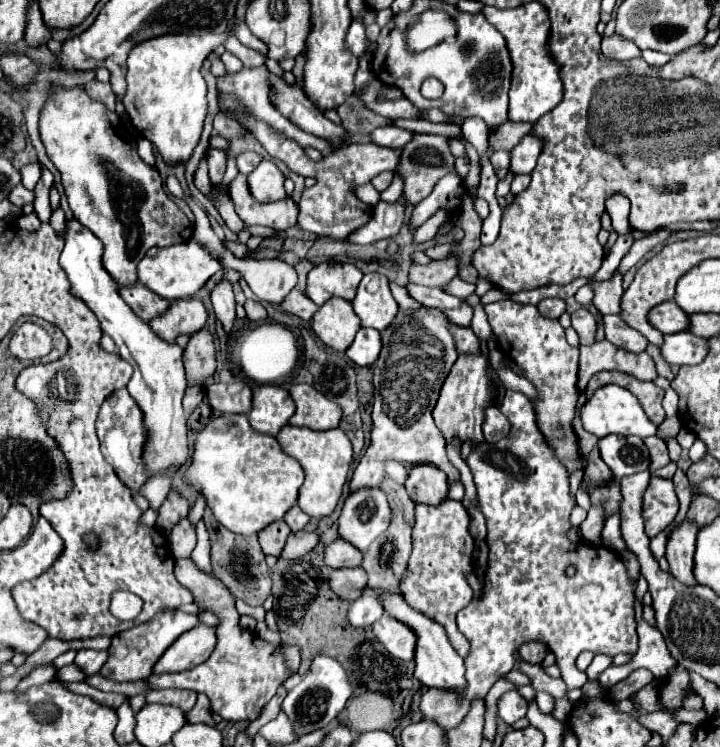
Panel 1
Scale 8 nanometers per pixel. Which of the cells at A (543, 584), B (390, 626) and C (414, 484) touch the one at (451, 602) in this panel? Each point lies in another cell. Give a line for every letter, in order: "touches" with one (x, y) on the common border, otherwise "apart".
A: touches (461, 631)
B: apart
C: touches (430, 504)

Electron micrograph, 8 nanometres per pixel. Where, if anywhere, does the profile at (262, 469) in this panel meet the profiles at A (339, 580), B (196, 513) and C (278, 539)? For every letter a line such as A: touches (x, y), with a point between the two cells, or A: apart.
A: apart
B: touches (203, 498)
C: touches (270, 524)

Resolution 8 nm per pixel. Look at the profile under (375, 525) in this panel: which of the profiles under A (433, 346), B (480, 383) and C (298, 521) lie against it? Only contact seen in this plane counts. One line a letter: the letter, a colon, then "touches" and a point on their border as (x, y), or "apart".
A: touches (364, 488)
B: apart
C: apart

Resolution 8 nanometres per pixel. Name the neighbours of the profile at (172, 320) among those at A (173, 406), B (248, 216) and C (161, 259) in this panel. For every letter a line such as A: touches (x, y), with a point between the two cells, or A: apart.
A: touches (159, 336)
B: apart
C: touches (181, 298)

